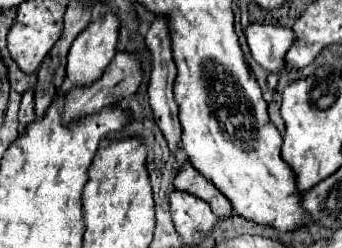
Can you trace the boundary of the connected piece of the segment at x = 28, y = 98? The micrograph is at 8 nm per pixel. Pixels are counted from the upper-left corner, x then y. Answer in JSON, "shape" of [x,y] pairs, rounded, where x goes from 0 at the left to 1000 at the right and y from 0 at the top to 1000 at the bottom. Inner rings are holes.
{"shape":[[[76,371],[64,387],[64,419],[58,419],[58,452],[53,452],[53,492],[58,492],[64,516],[76,516],[99,484],[105,484],[105,460],[99,460],[99,387],[94,387],[94,371]]]}

